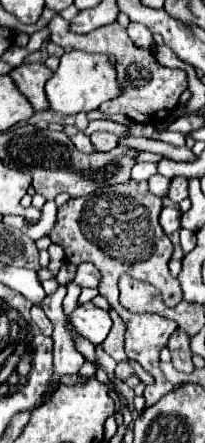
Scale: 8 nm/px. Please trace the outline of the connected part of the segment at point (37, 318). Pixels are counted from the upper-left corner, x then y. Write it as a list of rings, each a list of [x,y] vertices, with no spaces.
[[[33,307],[31,309],[31,317],[37,323],[37,327],[43,331],[43,335],[51,335],[53,333],[53,323],[49,321],[49,317],[45,315],[45,311],[41,307]]]

